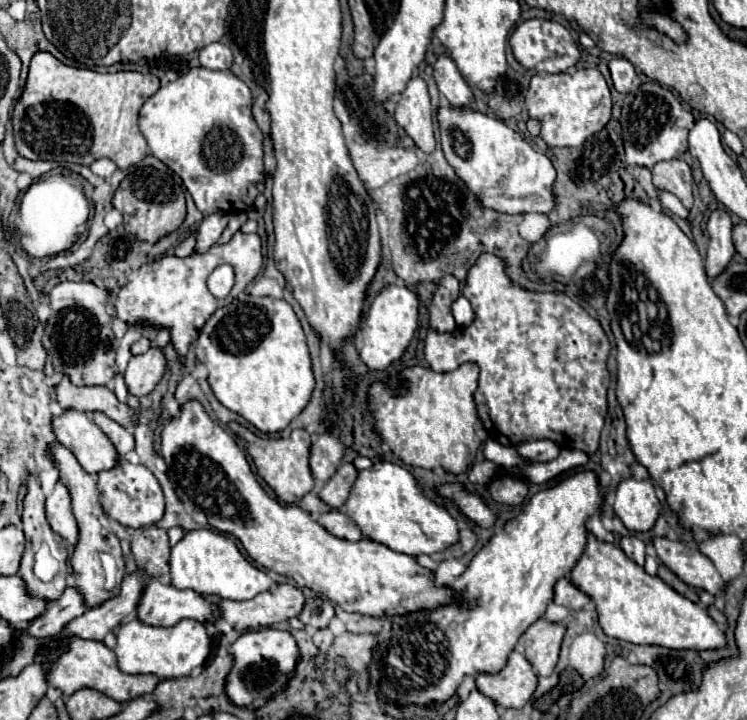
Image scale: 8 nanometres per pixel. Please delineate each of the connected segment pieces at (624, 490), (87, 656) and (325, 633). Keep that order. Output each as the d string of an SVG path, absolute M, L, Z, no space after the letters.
M623 479L615 489L613 509L629 531L647 531L659 515L659 499L649 479Z
M73 637L67 645L69 645L69 649L55 661L51 671L47 673L49 685L59 687L63 691L63 695L71 695L83 687L89 687L89 689L105 693L107 697L115 699L117 703L125 703L125 701L129 703L145 693L153 693L155 685L159 685L159 677L155 677L155 675L125 675L117 667L115 653L99 641L85 641L85 639Z
M319 629L319 631L315 631L313 633L313 643L317 645L317 649L321 651L321 653L327 653L329 651L329 647L333 645L333 633L329 631L329 629Z

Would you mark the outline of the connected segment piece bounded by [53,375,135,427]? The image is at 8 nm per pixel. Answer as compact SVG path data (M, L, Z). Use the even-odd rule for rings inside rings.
M67 375L53 387L55 399L63 409L79 409L79 411L101 411L109 419L121 423L121 425L131 425L135 421L133 411L125 405L119 403L117 397L107 389L107 387L77 387L71 383Z

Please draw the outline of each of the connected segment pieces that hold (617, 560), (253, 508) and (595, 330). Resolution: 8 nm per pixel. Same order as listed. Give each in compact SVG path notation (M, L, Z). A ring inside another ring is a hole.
M587 533L587 547L567 577L595 601L599 625L609 637L669 649L717 649L725 645L723 631L707 615L705 607L685 599L659 577L647 575L619 545L599 541L593 533Z
M197 399L185 401L177 417L163 421L161 457L167 463L167 477L173 485L175 495L185 503L189 511L201 509L207 515L211 527L239 539L247 555L261 567L291 577L297 583L297 587L309 587L311 591L329 597L345 611L355 611L371 617L381 617L387 613L403 615L409 611L435 609L447 605L455 597L455 593L451 593L447 587L437 587L433 583L433 573L425 567L419 567L415 557L391 551L389 547L369 539L357 543L339 539L325 531L317 521L313 521L313 517L307 511L295 505L281 507L257 483L245 459L245 453L237 447L233 437L205 413L203 405Z
M483 253L471 267L463 295L475 311L475 321L469 327L457 327L453 333L435 333L429 329L425 339L425 359L429 367L433 371L449 371L449 367L463 363L475 361L479 365L481 375L475 403L491 439L503 445L549 439L559 447L573 447L593 455L599 449L599 433L607 413L609 371L605 363L611 351L599 321L591 319L581 305L563 293L531 293L519 289L507 279L503 261L489 253Z

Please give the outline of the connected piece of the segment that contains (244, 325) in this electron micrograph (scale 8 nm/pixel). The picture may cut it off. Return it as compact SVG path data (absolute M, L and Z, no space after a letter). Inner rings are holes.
M243 295L217 309L199 333L195 355L209 369L215 397L261 433L283 431L307 407L315 387L301 323L283 299Z

